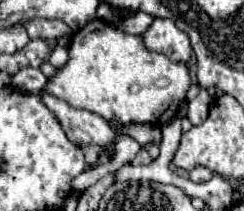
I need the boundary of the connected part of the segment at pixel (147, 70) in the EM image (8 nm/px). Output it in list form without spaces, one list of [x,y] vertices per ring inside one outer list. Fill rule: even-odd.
[[[99,18],[85,24],[81,30],[75,32],[69,44],[69,62],[65,68],[57,70],[55,78],[47,82],[47,92],[65,100],[73,108],[83,108],[93,114],[99,114],[105,120],[119,120],[123,124],[153,124],[161,126],[177,114],[177,106],[185,100],[185,94],[191,86],[191,78],[185,64],[169,62],[159,52],[149,52],[139,36],[125,34],[123,30],[115,28],[109,22]]]

